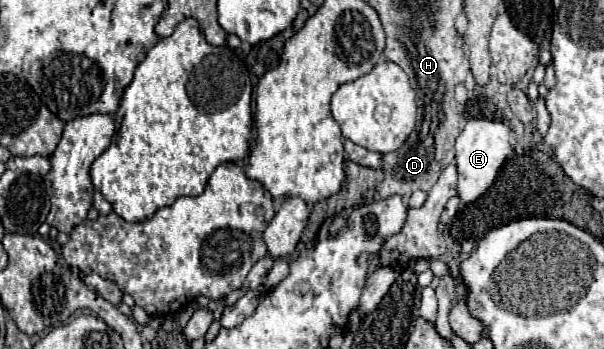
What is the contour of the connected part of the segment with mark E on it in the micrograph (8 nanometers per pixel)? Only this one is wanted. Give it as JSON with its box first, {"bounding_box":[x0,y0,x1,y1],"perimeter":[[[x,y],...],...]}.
{"bounding_box":[456,118,512,204],"perimeter":[[[472,118],[456,138],[456,166],[458,166],[458,184],[456,192],[462,204],[476,202],[496,180],[500,166],[512,154],[510,148],[510,128],[502,122],[492,122],[486,118]]]}

